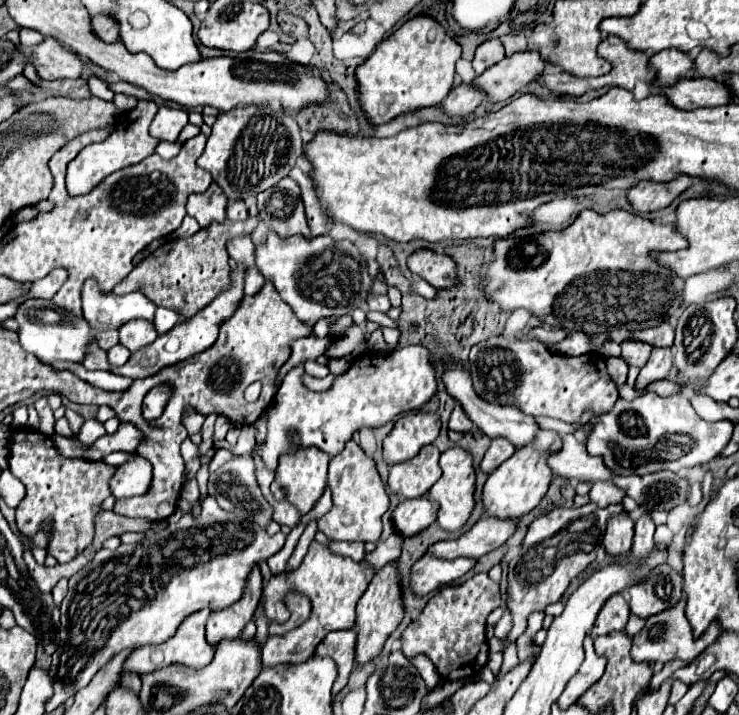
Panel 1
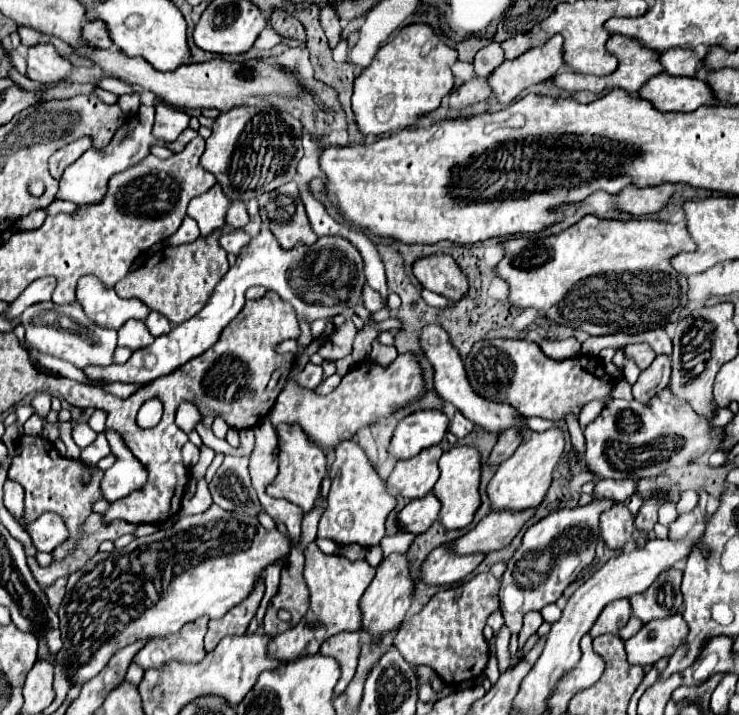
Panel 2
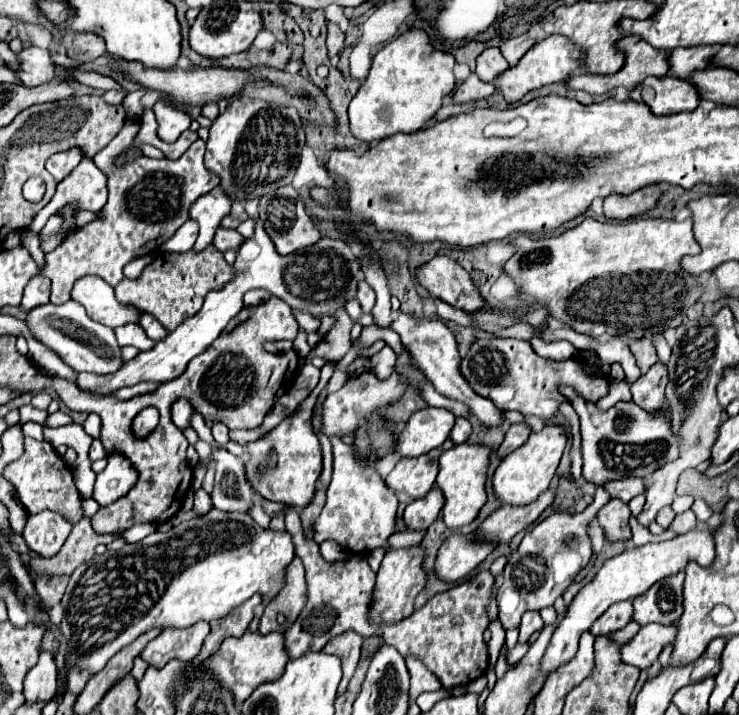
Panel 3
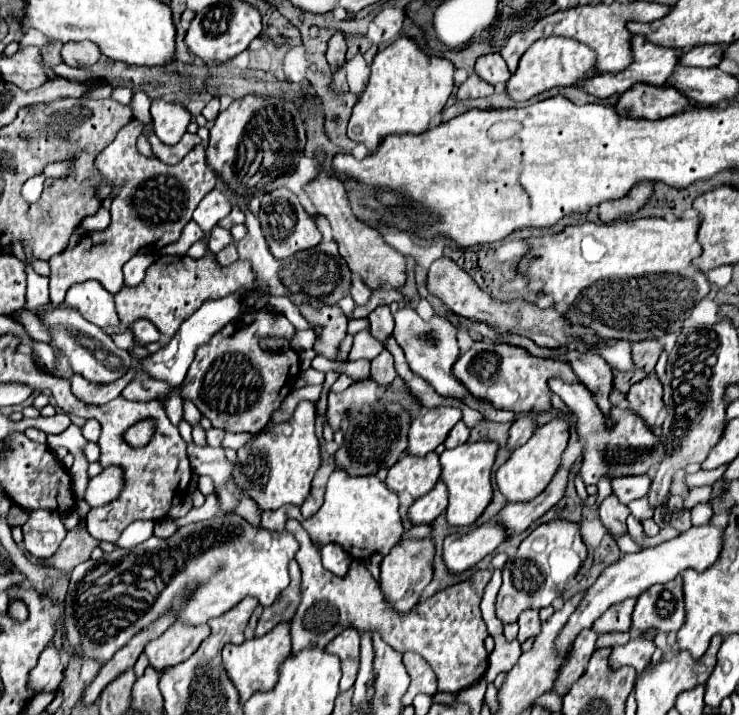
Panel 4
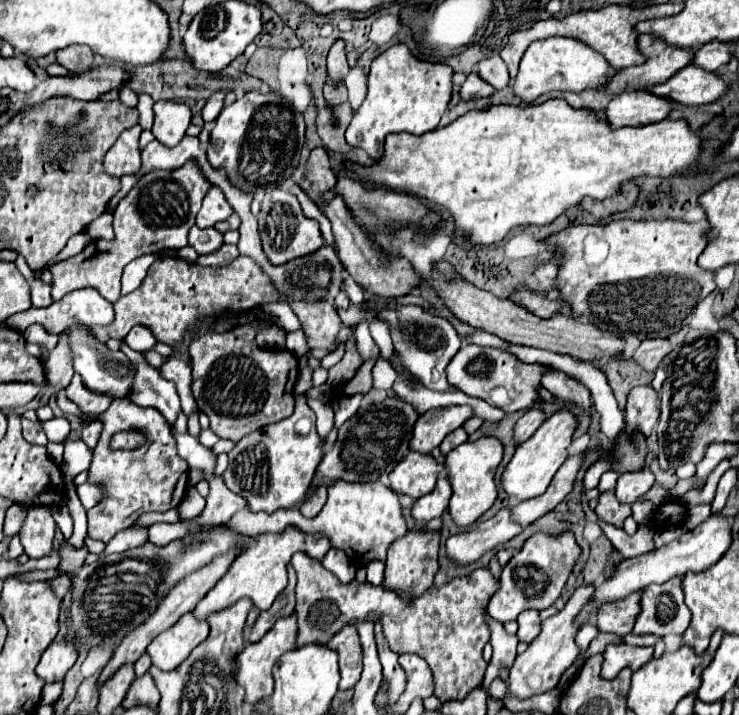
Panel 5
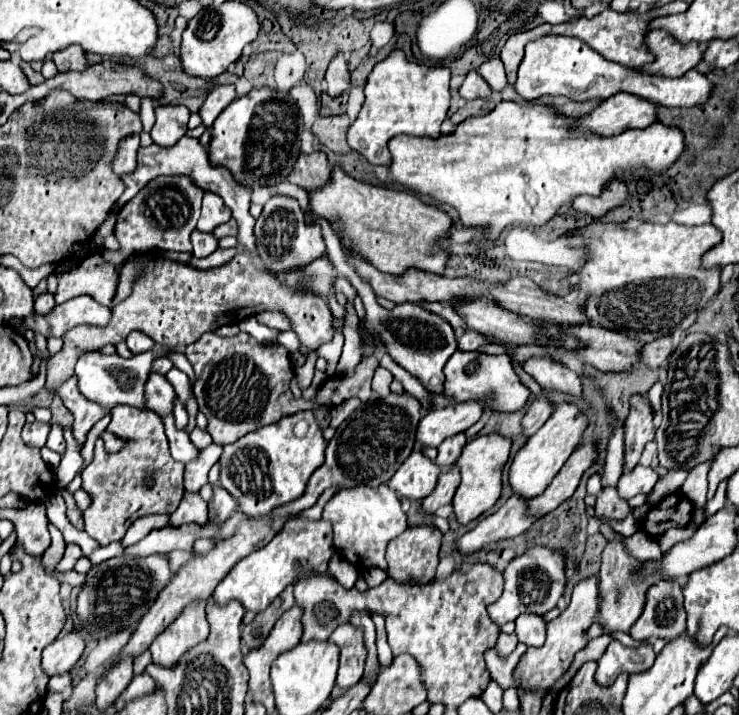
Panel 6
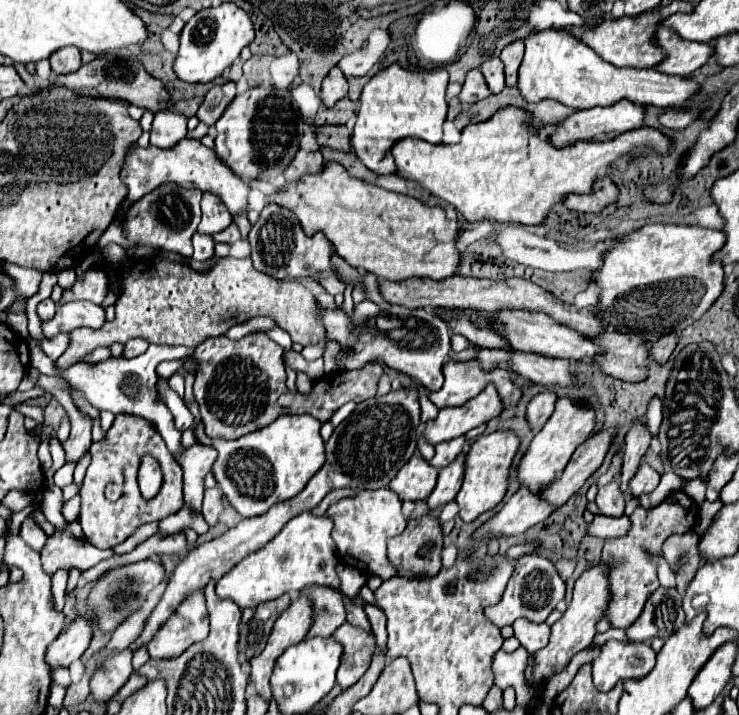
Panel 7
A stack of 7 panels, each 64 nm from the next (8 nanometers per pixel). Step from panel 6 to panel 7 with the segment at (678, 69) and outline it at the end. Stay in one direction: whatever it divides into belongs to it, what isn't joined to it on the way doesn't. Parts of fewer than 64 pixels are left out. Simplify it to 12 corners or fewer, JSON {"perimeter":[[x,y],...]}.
{"perimeter":[[668,26],[656,44],[668,56],[656,70],[688,76],[712,56],[712,44],[684,40]]}

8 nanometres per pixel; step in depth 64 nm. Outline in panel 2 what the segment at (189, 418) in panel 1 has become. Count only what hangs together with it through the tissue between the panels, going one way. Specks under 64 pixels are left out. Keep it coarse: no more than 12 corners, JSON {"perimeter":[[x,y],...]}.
{"perimeter":[[190,402],[176,408],[176,426],[186,434],[202,420]]}

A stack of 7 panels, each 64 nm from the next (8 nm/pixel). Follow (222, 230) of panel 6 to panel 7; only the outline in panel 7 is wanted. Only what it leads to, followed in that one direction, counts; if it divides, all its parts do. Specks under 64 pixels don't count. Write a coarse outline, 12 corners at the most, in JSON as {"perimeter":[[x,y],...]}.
{"perimeter":[[230,224],[224,232],[212,236],[214,242],[234,244],[240,240],[240,230]]}

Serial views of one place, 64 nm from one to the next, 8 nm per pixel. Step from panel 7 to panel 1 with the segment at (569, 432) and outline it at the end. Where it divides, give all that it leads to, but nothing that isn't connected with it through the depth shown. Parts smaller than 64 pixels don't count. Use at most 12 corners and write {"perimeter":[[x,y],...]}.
{"perimeter":[[540,430],[484,484],[484,514],[520,518],[548,492],[558,432]]}

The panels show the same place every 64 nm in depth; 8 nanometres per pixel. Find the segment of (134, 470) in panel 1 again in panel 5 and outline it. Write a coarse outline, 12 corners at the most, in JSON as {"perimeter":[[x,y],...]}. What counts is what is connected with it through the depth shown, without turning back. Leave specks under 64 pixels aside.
{"perimeter":[[94,484],[76,488],[82,506],[88,510],[100,502],[102,490]]}

